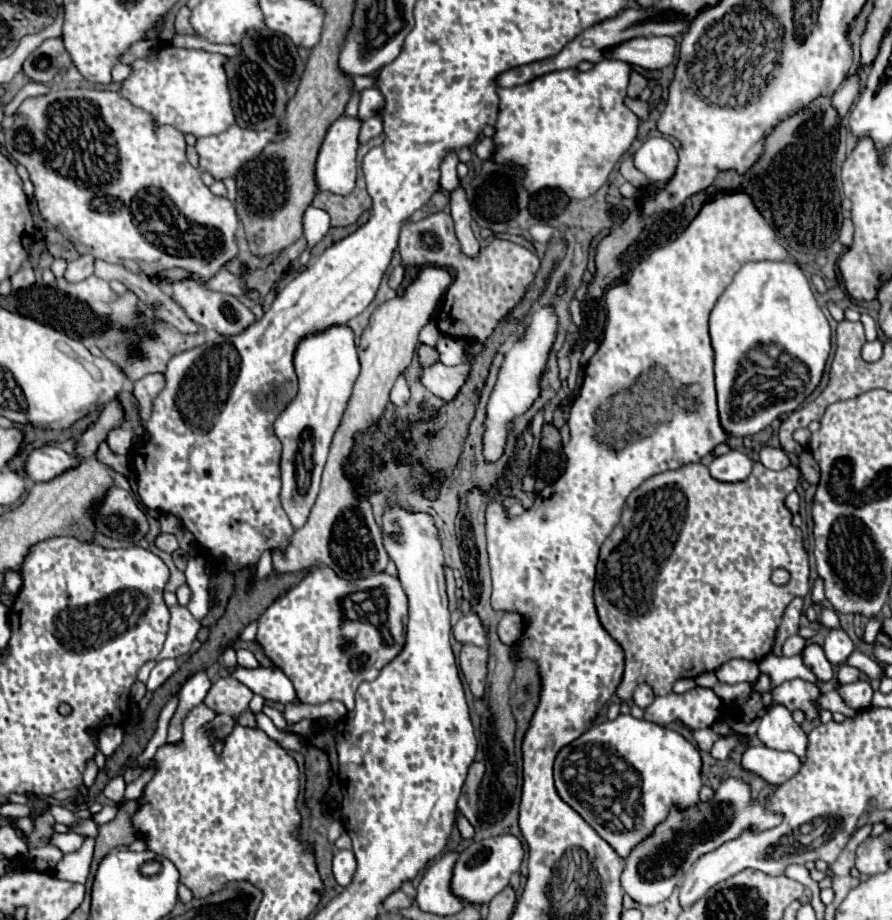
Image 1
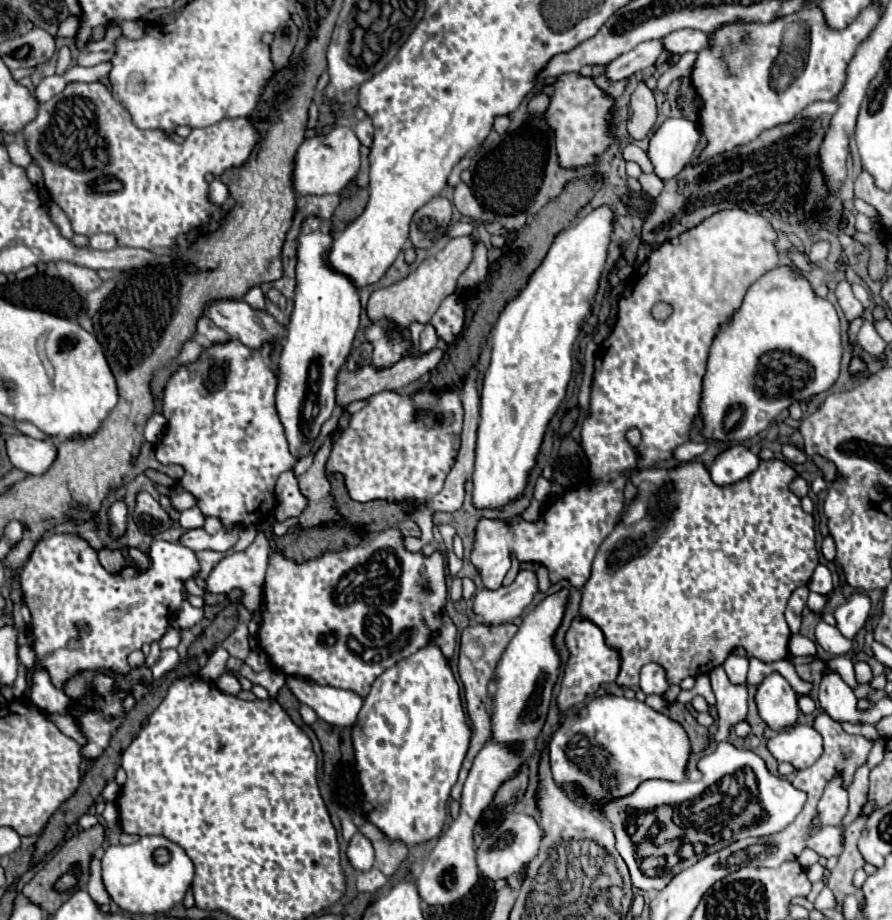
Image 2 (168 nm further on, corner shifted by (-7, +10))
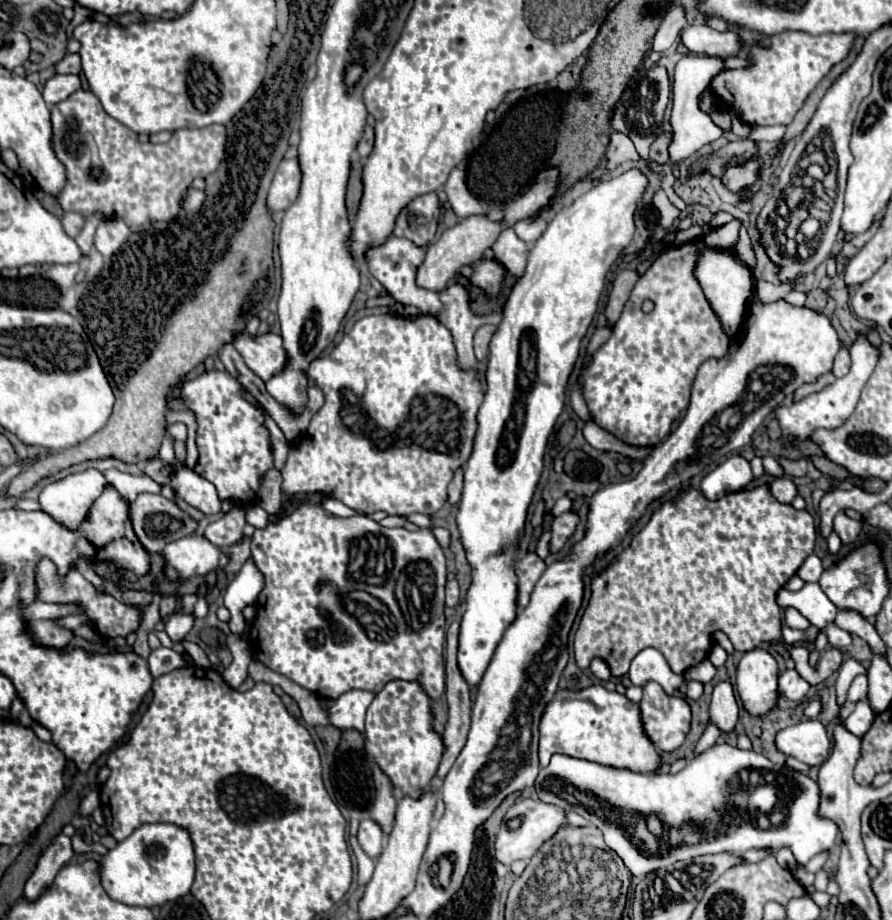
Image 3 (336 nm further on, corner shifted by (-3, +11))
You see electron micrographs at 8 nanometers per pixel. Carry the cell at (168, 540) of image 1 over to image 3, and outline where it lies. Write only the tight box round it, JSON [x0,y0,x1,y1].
[206,505,244,547]

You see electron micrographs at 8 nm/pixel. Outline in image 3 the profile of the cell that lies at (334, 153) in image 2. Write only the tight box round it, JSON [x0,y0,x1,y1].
[266,159,300,213]

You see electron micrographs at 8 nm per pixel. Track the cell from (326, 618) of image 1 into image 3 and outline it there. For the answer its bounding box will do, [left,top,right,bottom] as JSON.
[250,503,446,699]

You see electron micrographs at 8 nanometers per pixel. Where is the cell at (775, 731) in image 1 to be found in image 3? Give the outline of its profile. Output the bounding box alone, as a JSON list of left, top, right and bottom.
[736,649,778,715]

